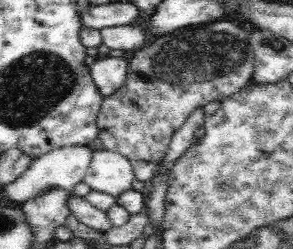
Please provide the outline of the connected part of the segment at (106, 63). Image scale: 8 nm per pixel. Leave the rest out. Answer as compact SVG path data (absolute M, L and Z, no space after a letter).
M99 57L89 65L92 81L103 97L112 95L124 85L127 70L126 59L121 57Z

